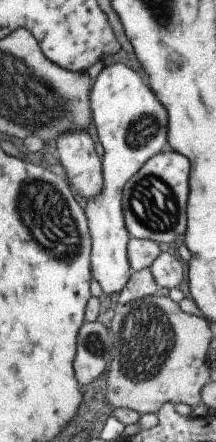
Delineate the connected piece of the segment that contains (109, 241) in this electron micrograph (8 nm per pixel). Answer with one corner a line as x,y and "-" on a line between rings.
123,62
106,63
92,82
88,95
91,121
103,148
100,159
102,192
85,205
90,235
90,274
101,288
103,298
119,293
129,279
131,269
126,254
130,236
121,211
121,188
130,177
165,145
167,119
165,109
149,91
141,74

